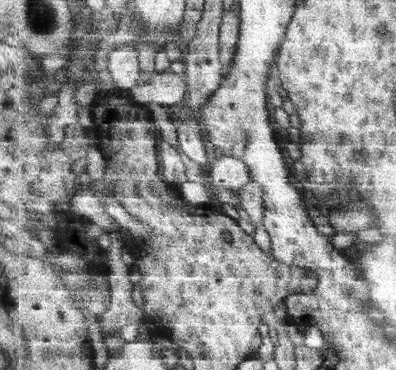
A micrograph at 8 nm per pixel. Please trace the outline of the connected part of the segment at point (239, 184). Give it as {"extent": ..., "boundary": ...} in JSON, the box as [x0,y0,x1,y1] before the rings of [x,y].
{"extent":[211,155,252,191],"boundary":[[[222,155],[211,165],[213,187],[223,187],[241,191],[245,185],[252,181],[248,165],[239,158]]]}

